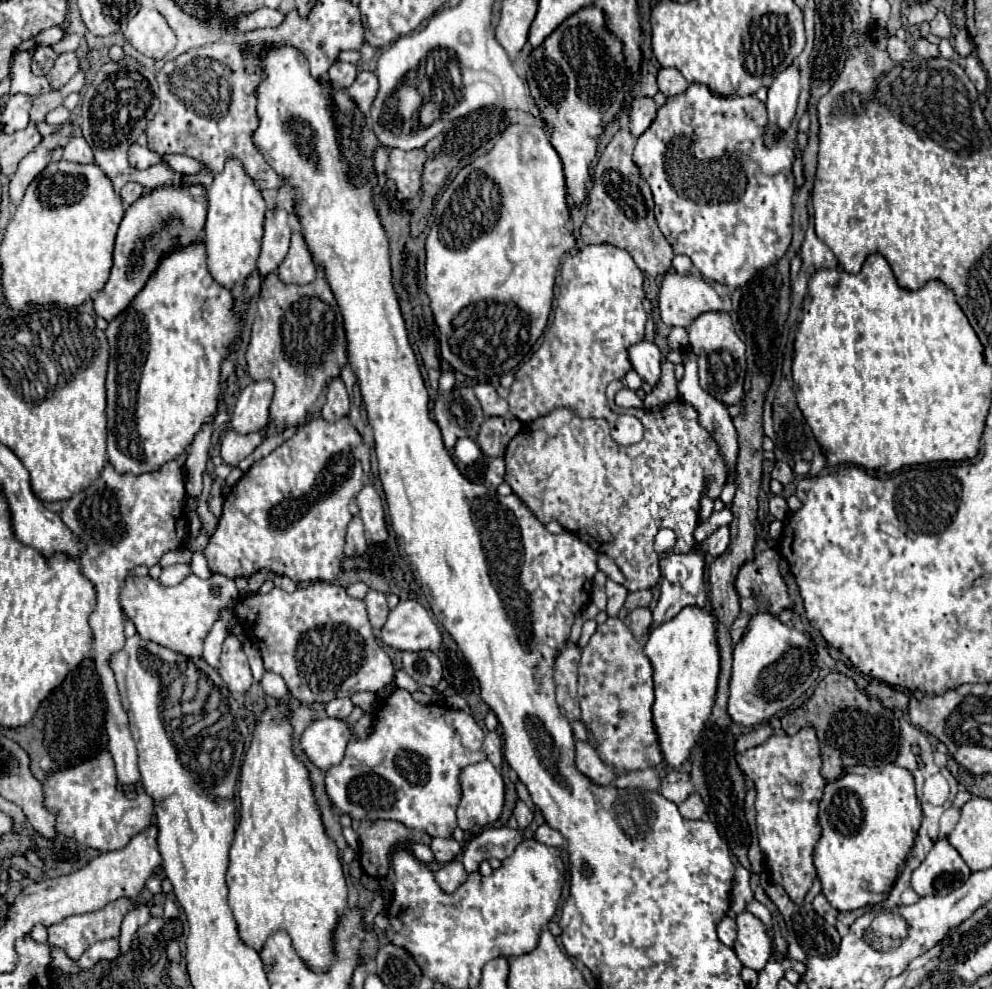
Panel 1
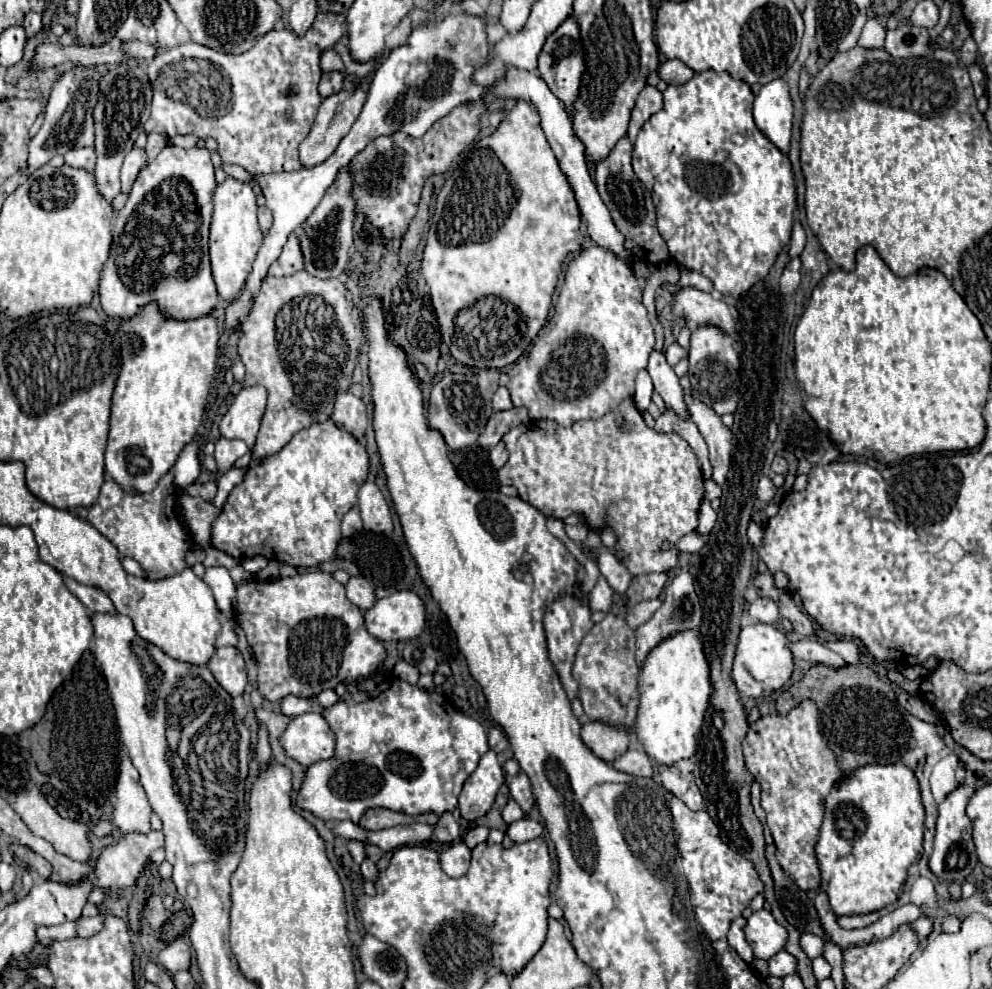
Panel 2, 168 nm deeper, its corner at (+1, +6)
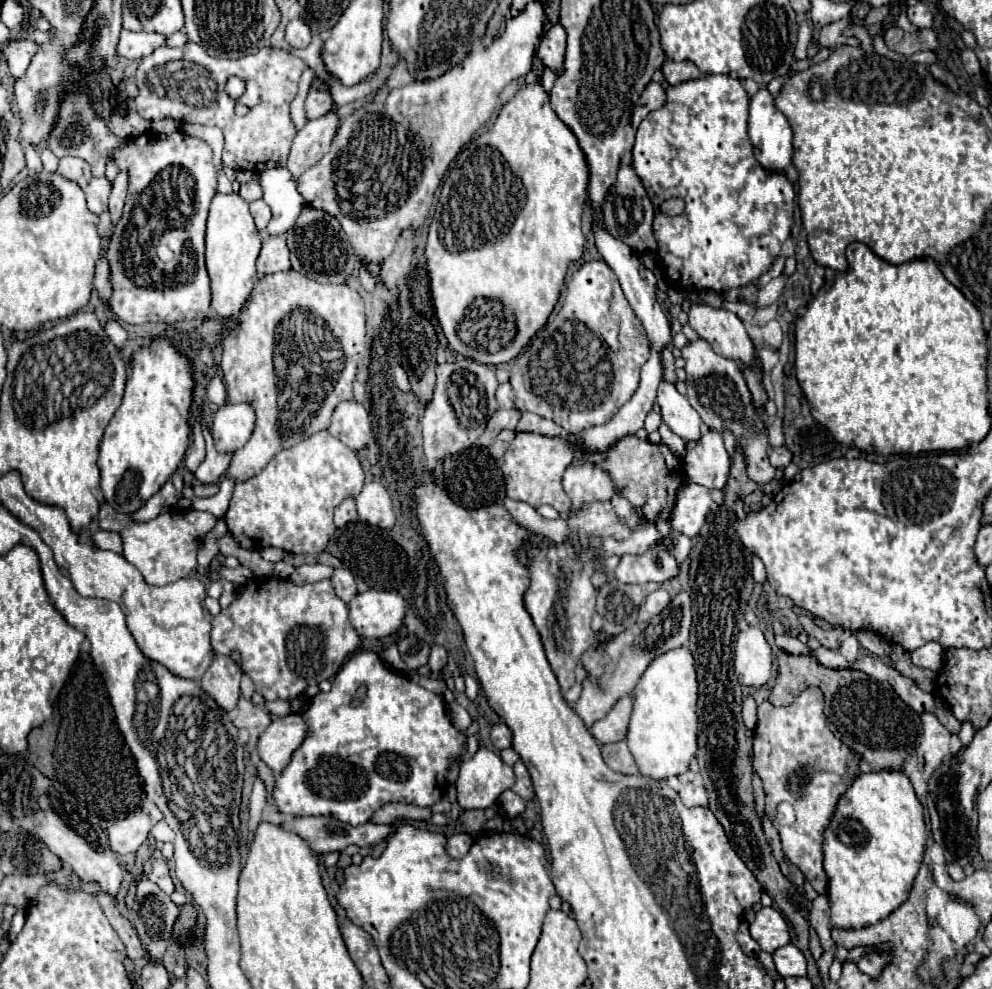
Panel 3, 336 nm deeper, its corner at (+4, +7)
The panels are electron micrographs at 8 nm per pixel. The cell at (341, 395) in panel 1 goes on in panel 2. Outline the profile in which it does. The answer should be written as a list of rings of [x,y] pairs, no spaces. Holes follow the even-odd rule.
[[[350,390],[342,392],[342,394],[336,396],[332,420],[334,420],[334,424],[338,424],[340,428],[344,428],[346,432],[350,432],[358,438],[366,432],[366,426],[368,426],[366,406]]]

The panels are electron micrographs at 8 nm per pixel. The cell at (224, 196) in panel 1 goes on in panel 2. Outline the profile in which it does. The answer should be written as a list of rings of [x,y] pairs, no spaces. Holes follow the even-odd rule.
[[[228,176],[224,182],[216,186],[214,194],[214,214],[210,224],[210,260],[212,260],[212,276],[218,286],[218,294],[224,300],[234,300],[242,290],[246,276],[250,274],[256,252],[262,244],[262,232],[256,220],[256,194],[250,182],[236,180]]]

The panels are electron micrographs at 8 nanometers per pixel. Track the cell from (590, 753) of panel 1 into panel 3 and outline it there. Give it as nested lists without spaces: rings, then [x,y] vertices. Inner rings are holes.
[[[631,695],[621,697],[615,703],[615,707],[599,723],[591,727],[591,735],[601,743],[615,743],[619,739],[625,739],[631,709],[633,709],[633,697]]]

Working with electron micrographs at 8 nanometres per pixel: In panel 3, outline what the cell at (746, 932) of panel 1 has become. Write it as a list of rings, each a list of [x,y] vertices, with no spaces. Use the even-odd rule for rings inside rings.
[[[763,907],[757,911],[755,921],[751,923],[751,937],[761,945],[761,951],[775,953],[779,947],[789,943],[789,927],[785,919],[773,907]]]

